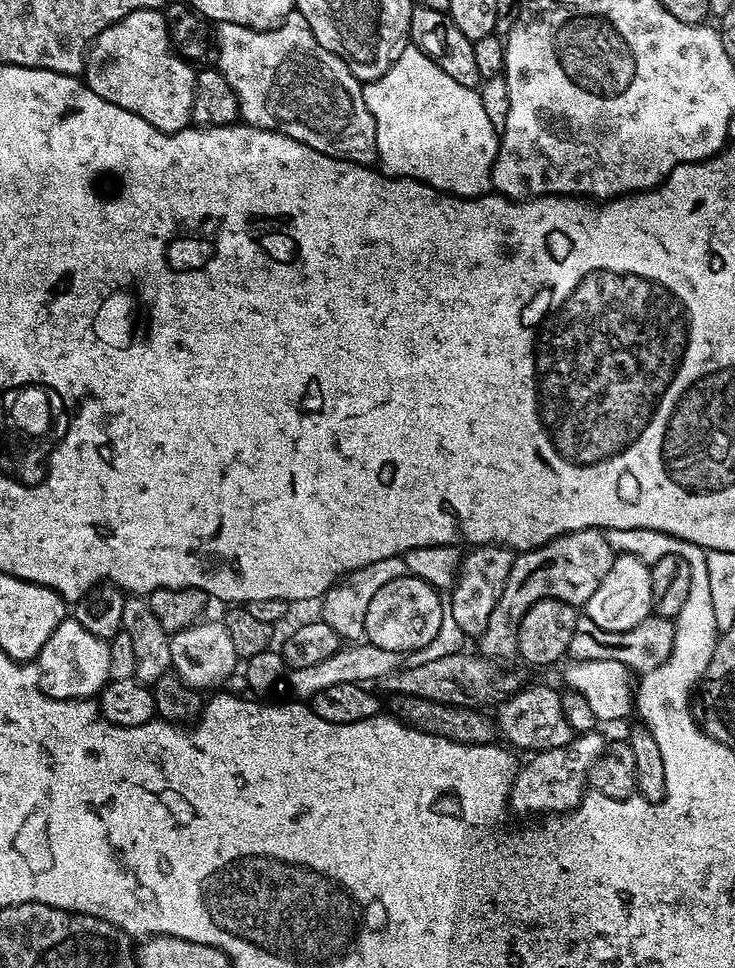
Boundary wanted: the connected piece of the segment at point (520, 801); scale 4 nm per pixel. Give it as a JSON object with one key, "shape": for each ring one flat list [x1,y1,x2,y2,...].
{"shape":[[593,730,573,735,572,741,561,748,551,748,535,753,528,765,521,767,512,784,510,808,516,812,548,812,544,814,563,814,571,812,580,804,588,784,588,771,604,753,606,740]]}

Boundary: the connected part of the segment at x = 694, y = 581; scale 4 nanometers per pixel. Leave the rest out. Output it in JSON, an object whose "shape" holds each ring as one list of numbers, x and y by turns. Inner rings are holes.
{"shape":[[677,540,674,551,690,566,690,594,686,597,686,603,682,610,674,618,676,629,674,630,674,648,670,650,670,656,662,666,658,666,655,672,643,673,642,680,656,684,660,688,692,688,695,689,699,681,704,679,704,671,710,662,710,658,716,649,718,631,715,626,713,603,710,596,709,575,706,570,707,551,694,542]]}

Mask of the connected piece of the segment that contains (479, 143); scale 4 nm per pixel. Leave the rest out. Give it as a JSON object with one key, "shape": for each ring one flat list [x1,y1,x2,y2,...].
{"shape":[[409,46,402,50,402,54,394,62,394,66,390,66,390,70,386,70,386,74,382,74,382,78,369,80,364,84,364,97,366,98,366,110,370,110,370,114,374,118,376,158,379,167,387,175,404,176,408,180,421,180,423,184,429,184,431,188,437,188,439,192,446,192,449,196,486,196,493,191,492,167,496,151,500,148,500,138,498,129,490,124,485,107,482,106,482,98,476,88,458,86,458,82,454,82,454,78,450,78,450,74,446,74,446,70,439,68,421,48]]}

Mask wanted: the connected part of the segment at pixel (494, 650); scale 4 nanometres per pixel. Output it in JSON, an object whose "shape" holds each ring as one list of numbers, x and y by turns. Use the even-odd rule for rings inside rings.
{"shape":[[587,528,577,532,567,532,556,536,542,546,521,552,510,566,510,578,502,589,502,598,490,614,490,623,479,636,479,655,489,660,504,662,517,655,518,626,520,620,539,600,561,600,573,606,587,605,590,594,602,586,602,578,616,561,617,554,612,551,605,533,599,528]]}

